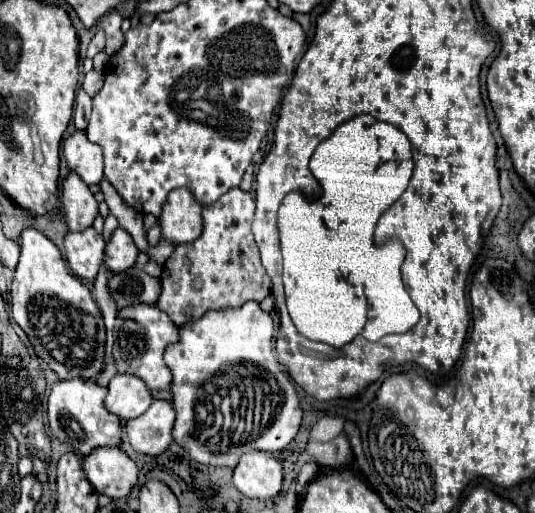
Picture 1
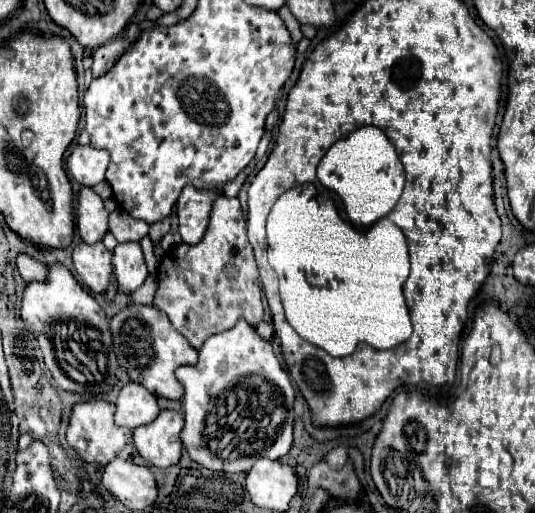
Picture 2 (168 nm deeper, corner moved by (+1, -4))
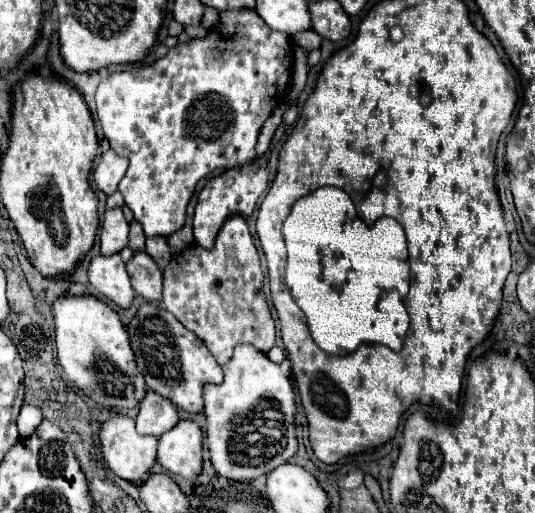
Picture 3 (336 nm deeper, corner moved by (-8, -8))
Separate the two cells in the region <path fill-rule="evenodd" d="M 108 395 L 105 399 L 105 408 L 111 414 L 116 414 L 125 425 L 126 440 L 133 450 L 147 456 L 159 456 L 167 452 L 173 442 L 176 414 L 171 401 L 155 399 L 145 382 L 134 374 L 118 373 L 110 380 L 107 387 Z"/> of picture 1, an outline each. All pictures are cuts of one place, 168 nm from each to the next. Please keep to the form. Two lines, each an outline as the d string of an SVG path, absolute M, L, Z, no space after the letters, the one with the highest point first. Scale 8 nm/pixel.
M116 374L107 389L105 408L121 418L123 423L144 414L155 399L153 391L134 374Z
M154 399L144 414L124 422L126 440L133 450L147 456L167 452L173 442L172 431L176 420L171 401Z

